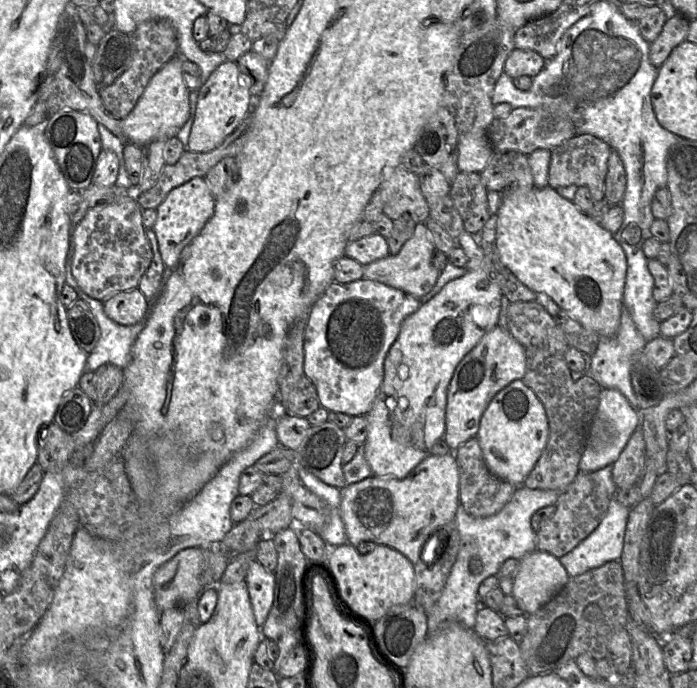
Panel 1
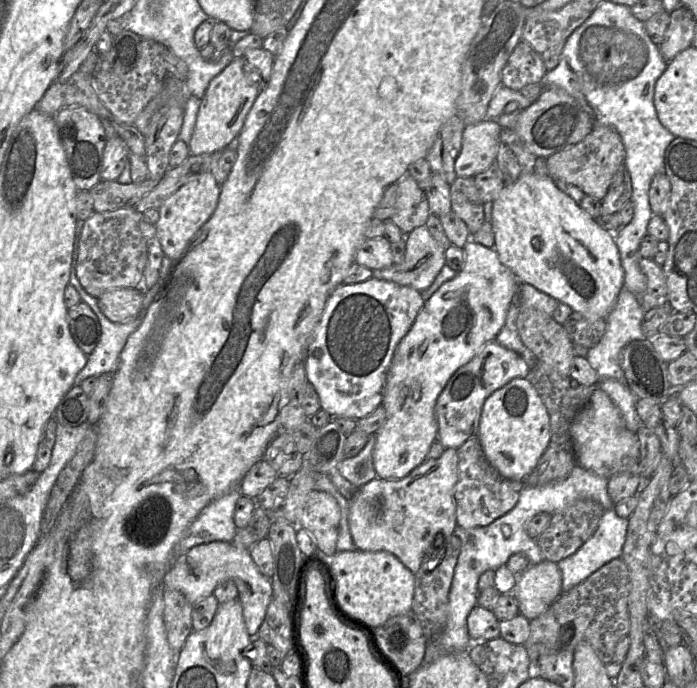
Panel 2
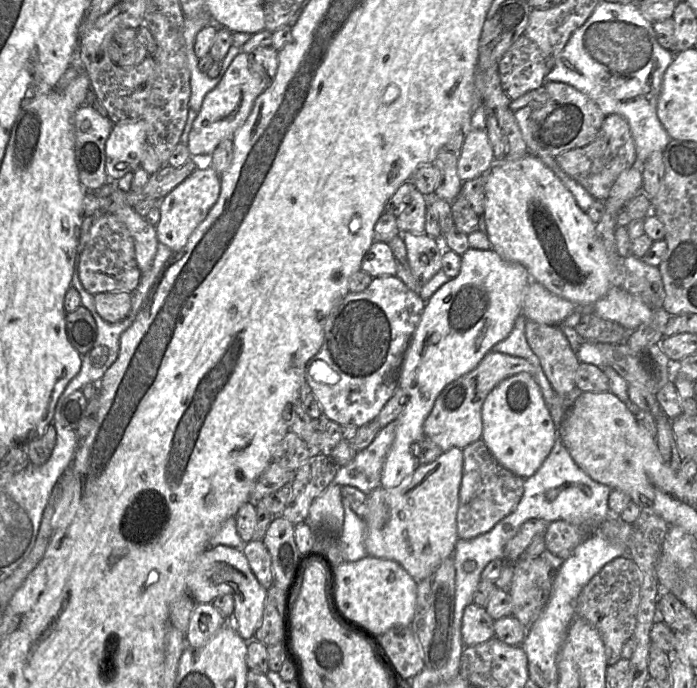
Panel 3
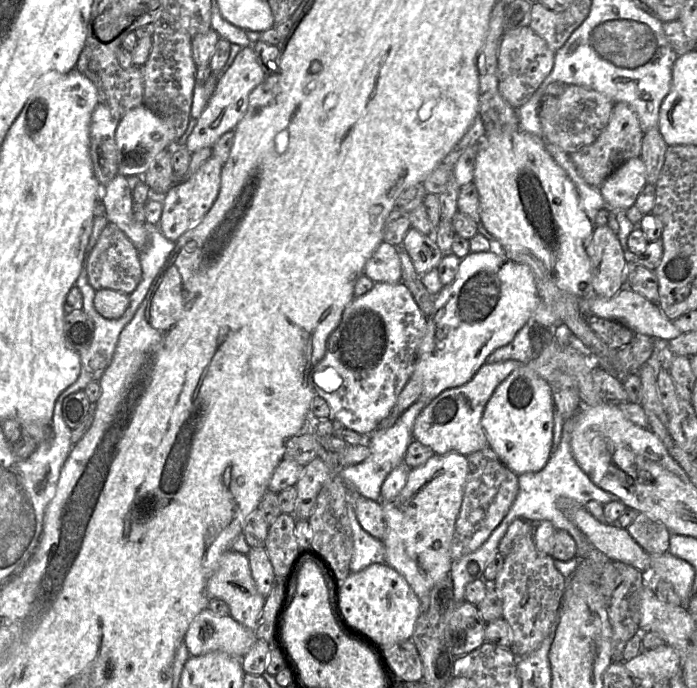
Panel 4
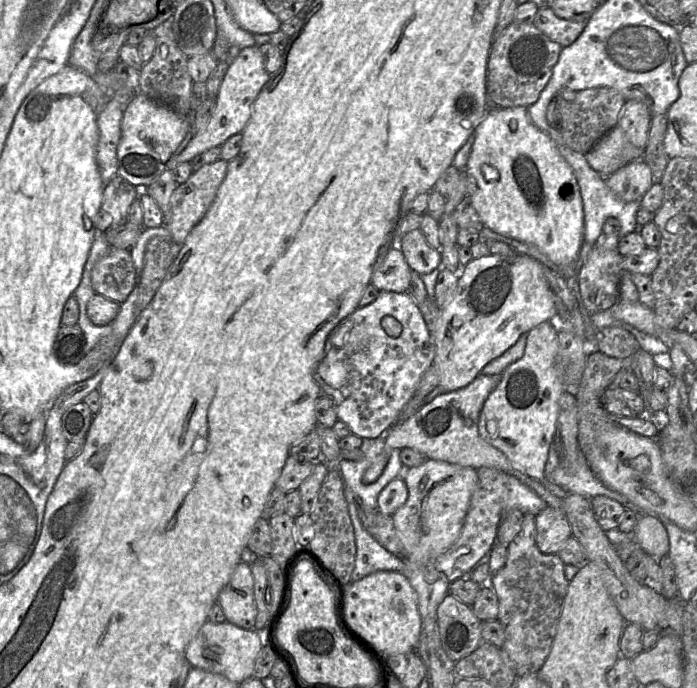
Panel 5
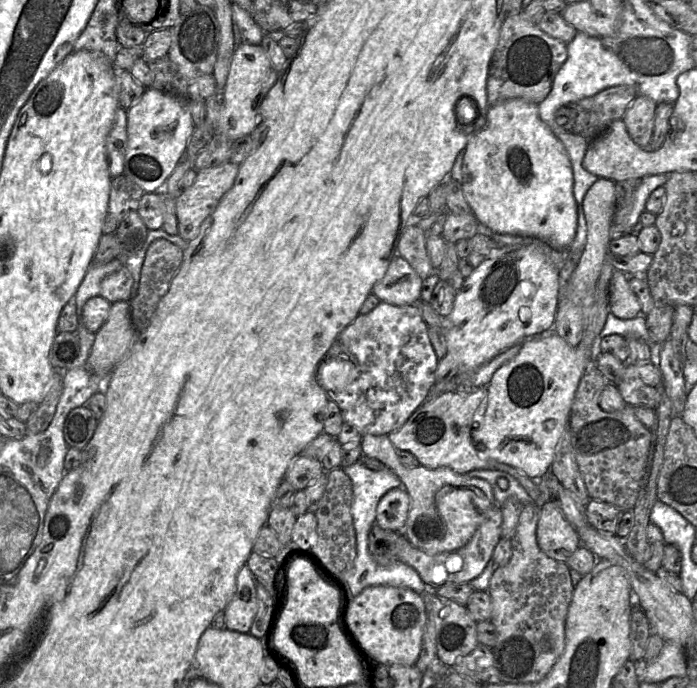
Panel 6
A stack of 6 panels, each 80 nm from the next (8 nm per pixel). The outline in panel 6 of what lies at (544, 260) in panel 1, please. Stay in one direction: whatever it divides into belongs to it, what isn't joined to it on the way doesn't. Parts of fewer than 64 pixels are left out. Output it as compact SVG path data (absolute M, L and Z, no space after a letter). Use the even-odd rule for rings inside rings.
M510 99L496 104L490 104L482 119L484 119L484 122L476 125L475 130L467 142L462 163L461 185L472 213L480 224L485 225L493 232L518 236L535 236L536 238L550 241L552 243L551 245L555 245L559 249L568 249L576 234L578 215L577 205L573 196L572 166L563 144L540 119L537 105L524 100Z

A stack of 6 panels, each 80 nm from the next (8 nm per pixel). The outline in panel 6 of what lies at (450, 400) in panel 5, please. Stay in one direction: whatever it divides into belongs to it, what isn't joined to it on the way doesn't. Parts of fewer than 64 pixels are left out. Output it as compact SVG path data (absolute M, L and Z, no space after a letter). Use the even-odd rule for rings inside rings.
M485 387L476 388L470 393L456 391L442 393L417 408L400 428L388 434L389 440L396 450L411 452L417 458L419 465L430 469L450 468L459 474L467 474L475 469L506 472L517 479L531 497L540 501L538 479L532 479L508 464L478 455L472 442L473 418L485 397Z

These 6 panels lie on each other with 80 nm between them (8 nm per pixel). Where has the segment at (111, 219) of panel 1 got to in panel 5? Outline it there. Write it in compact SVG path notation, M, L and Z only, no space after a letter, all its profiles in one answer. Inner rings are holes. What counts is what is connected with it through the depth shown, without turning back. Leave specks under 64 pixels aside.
M112 248L95 264L91 278L96 294L123 303L137 283L130 250Z

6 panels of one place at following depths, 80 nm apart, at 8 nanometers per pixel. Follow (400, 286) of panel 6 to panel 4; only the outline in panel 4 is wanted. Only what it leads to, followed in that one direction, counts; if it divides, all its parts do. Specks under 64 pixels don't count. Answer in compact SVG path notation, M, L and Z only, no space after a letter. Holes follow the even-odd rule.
M381 242L364 266L364 274L374 283L399 283L402 280L398 246Z

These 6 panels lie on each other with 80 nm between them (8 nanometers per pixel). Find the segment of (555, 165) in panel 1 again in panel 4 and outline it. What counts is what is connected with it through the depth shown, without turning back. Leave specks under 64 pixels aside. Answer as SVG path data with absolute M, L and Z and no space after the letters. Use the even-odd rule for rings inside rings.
M626 103L614 105L606 128L594 142L573 153L570 159L577 172L590 186L600 188L605 179L625 161L640 157L644 132L634 110Z

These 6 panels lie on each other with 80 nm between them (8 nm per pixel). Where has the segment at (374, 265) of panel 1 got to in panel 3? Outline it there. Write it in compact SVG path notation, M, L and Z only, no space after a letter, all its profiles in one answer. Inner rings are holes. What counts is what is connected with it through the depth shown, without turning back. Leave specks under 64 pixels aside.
M400 233L406 247L407 260L417 281L424 285L442 267L443 246L440 239L426 233Z

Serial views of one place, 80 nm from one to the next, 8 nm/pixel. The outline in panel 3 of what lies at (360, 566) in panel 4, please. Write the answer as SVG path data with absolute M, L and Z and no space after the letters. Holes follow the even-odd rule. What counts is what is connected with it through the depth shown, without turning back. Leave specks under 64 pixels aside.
M344 497L342 504L344 507L344 523L340 535L342 556L344 561L354 562L367 556L364 546L366 525Z

